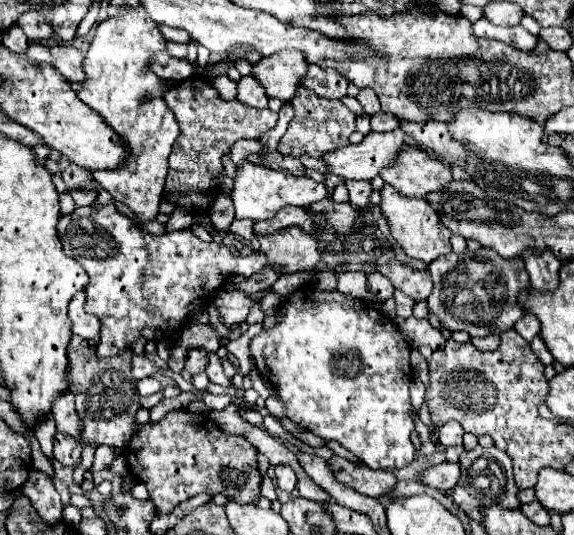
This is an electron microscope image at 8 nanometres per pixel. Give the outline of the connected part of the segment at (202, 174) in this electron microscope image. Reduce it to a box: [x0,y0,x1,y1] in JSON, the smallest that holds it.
[163,74,277,214]

